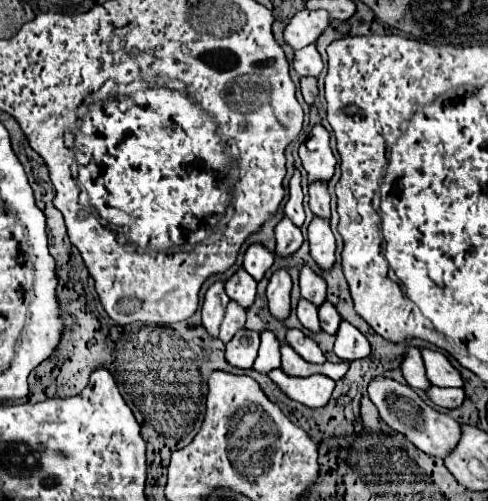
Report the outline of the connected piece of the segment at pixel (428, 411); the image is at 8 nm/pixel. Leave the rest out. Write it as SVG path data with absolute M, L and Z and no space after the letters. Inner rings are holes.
M373 378L367 386L367 394L371 402L377 406L381 420L395 432L401 432L409 442L413 442L425 454L445 458L453 450L455 442L459 440L461 434L459 424L451 416L427 406L413 388L399 384L393 378Z

